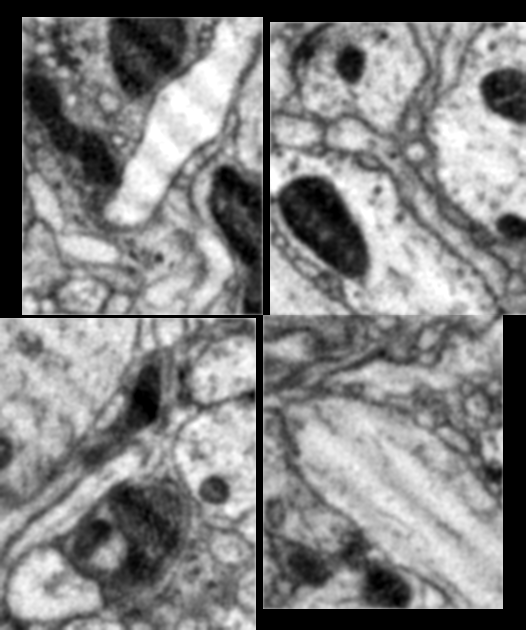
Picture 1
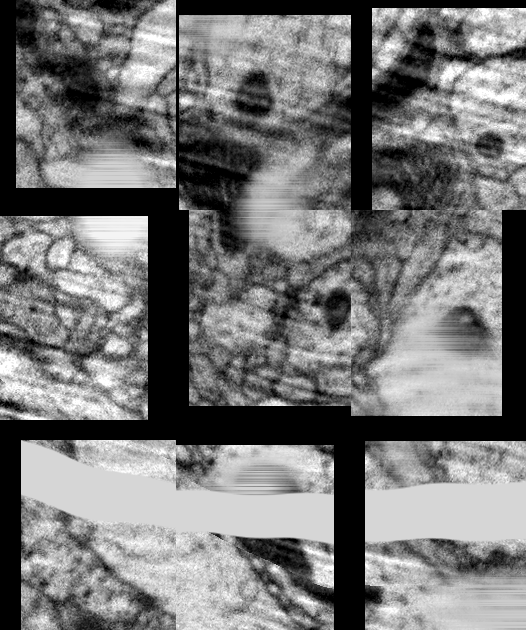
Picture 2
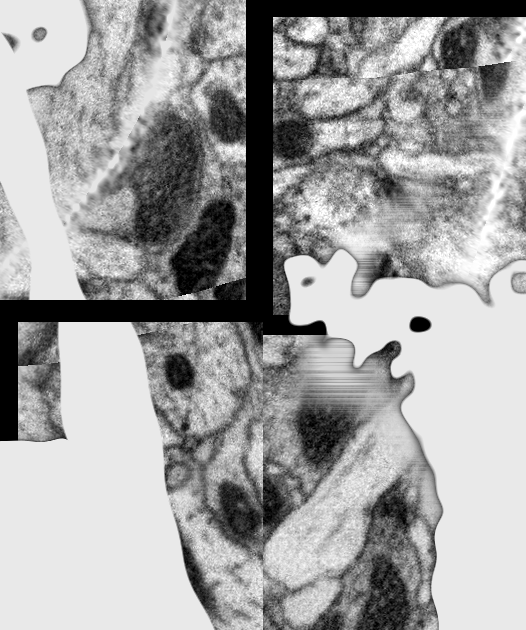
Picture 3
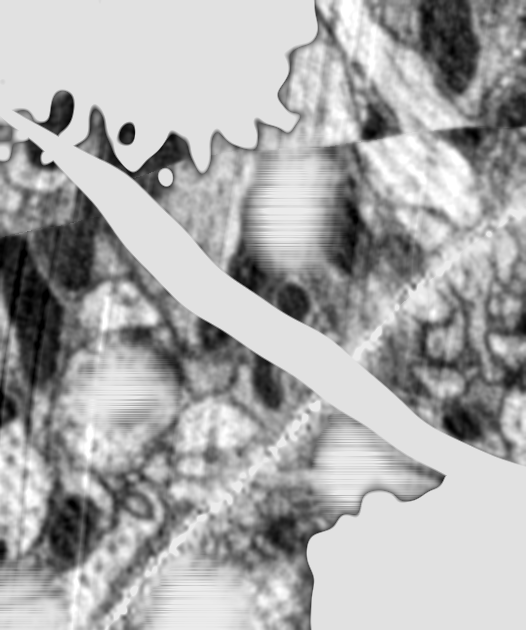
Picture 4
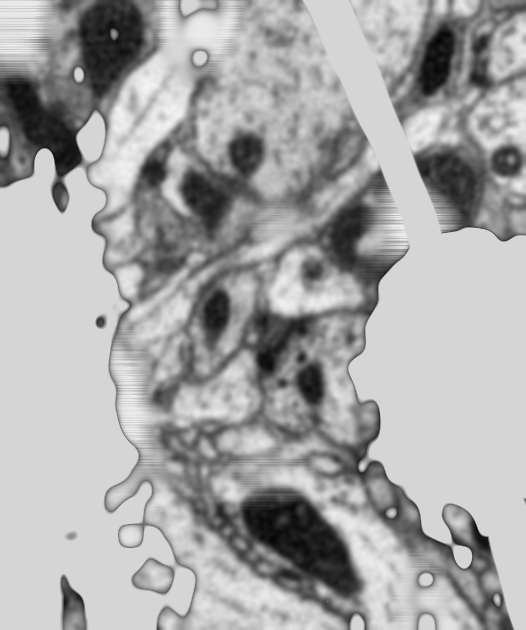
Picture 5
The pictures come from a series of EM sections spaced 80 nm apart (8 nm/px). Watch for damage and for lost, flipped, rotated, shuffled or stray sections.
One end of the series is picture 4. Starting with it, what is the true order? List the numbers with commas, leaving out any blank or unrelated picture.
4, 3, 5, 1, 2

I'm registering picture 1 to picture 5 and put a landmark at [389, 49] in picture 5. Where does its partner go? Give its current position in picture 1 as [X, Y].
[99, 375]

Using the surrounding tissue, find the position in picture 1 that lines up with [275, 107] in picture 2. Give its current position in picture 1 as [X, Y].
[15, 452]

